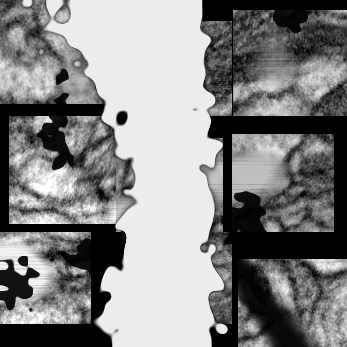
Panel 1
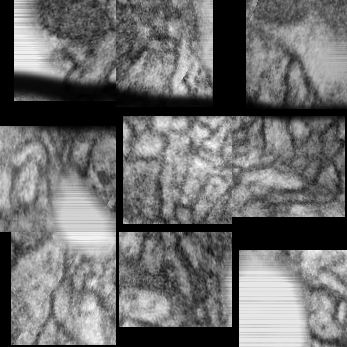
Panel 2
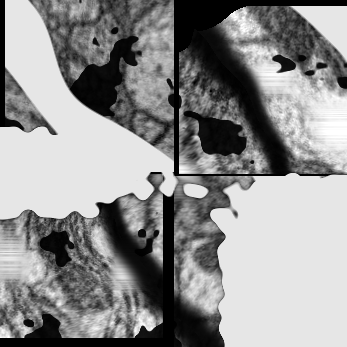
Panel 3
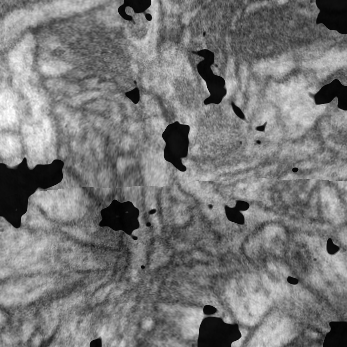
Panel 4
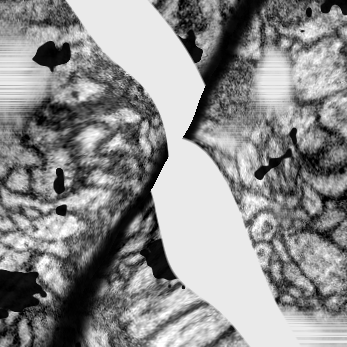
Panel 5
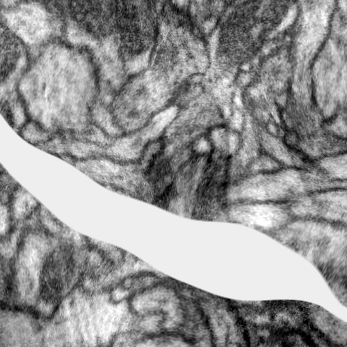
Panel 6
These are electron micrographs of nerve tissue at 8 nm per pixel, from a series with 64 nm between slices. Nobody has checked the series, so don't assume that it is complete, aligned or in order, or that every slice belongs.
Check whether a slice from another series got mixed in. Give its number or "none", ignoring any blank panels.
3

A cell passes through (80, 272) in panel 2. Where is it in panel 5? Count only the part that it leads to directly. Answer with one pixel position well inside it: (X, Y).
(276, 265)

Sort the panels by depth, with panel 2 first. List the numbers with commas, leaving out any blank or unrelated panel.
2, 5, 4, 1, 6

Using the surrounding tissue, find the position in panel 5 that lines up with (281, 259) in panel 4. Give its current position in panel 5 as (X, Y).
(267, 240)

